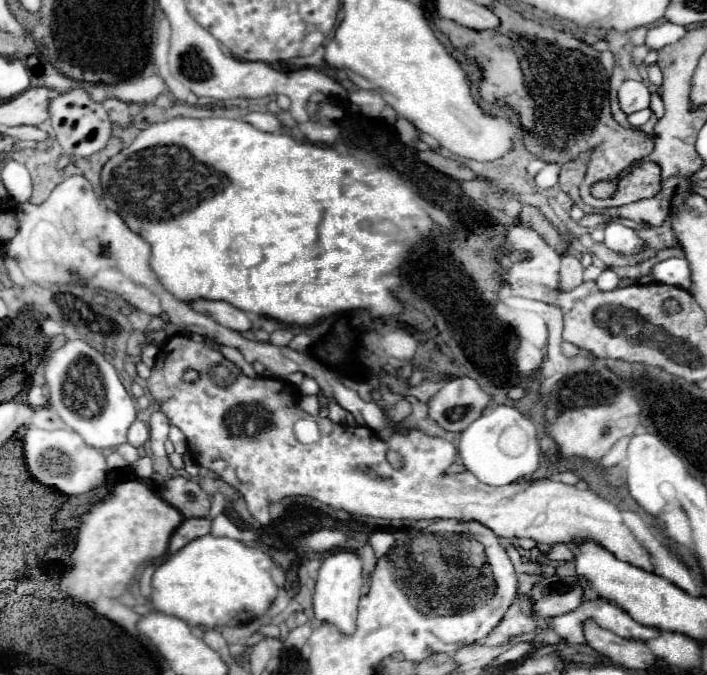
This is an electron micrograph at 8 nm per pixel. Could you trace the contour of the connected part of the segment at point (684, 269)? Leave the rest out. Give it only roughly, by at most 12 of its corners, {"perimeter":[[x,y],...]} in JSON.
{"perimeter":[[666,259],[650,271],[656,283],[690,289],[688,261]]}

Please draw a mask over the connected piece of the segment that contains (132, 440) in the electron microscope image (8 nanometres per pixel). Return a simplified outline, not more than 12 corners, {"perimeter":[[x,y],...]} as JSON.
{"perimeter":[[136,421],[128,443],[142,447],[150,437],[148,425]]}

